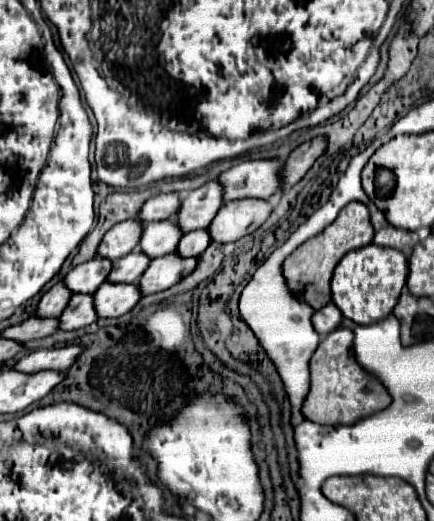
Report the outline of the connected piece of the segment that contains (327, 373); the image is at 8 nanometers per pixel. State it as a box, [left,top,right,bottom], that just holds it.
[302,327,390,425]

